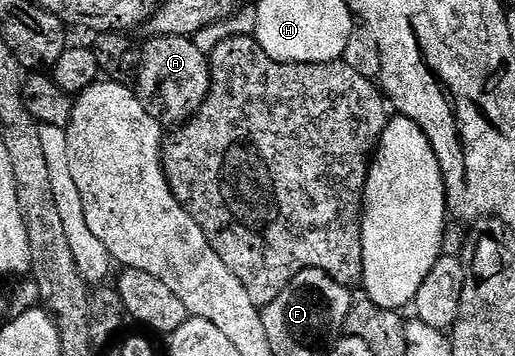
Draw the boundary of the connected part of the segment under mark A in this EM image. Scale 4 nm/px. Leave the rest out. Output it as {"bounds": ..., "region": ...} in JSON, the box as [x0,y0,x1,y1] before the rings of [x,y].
{"bounds":[137,36,211,128],"region":[[[151,36],[148,42],[142,43],[141,64],[137,79],[137,93],[145,112],[153,116],[160,124],[167,128],[174,128],[191,117],[205,104],[211,87],[211,63],[208,55],[201,48],[197,48],[194,37],[181,36]]]}

